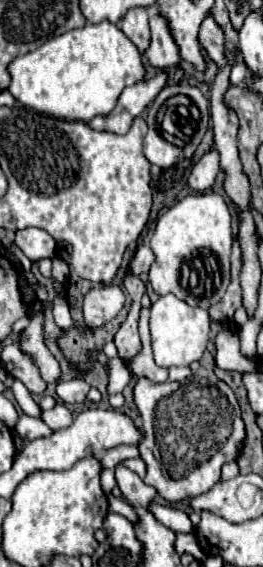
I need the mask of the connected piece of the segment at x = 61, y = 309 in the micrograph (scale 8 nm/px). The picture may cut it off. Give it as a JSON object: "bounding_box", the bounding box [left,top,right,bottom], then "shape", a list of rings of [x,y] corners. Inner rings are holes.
{"bounding_box":[52,296,76,332],"shape":[[[60,296],[52,302],[52,312],[54,312],[56,324],[58,324],[60,330],[68,332],[68,330],[74,330],[76,328],[74,320],[72,320],[72,314],[70,314],[70,308],[68,308],[68,304]]]}

